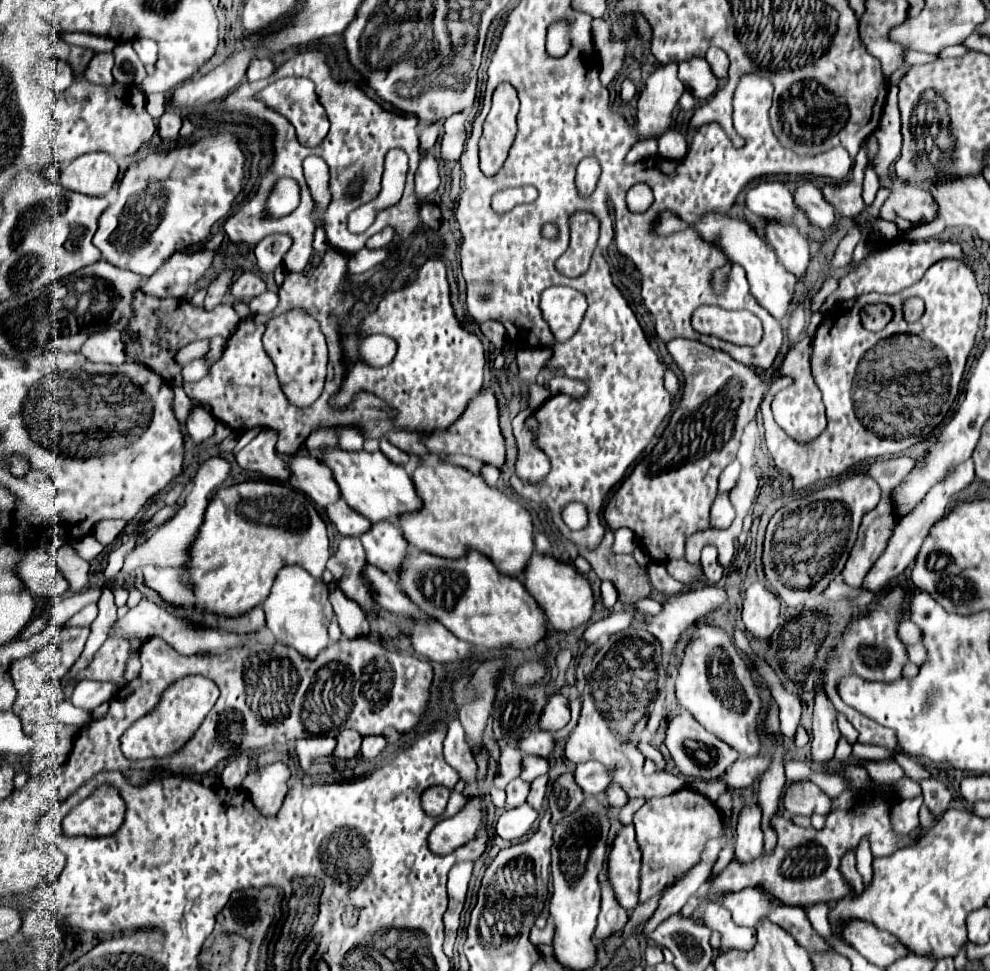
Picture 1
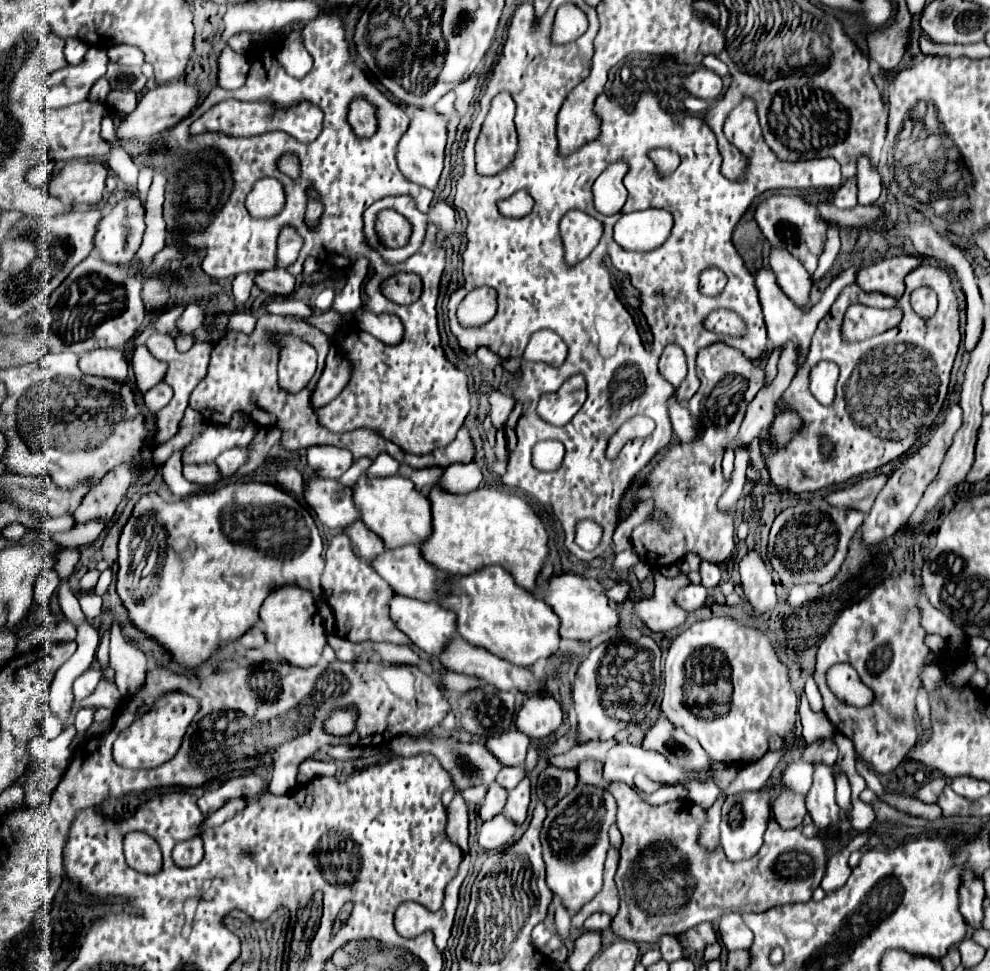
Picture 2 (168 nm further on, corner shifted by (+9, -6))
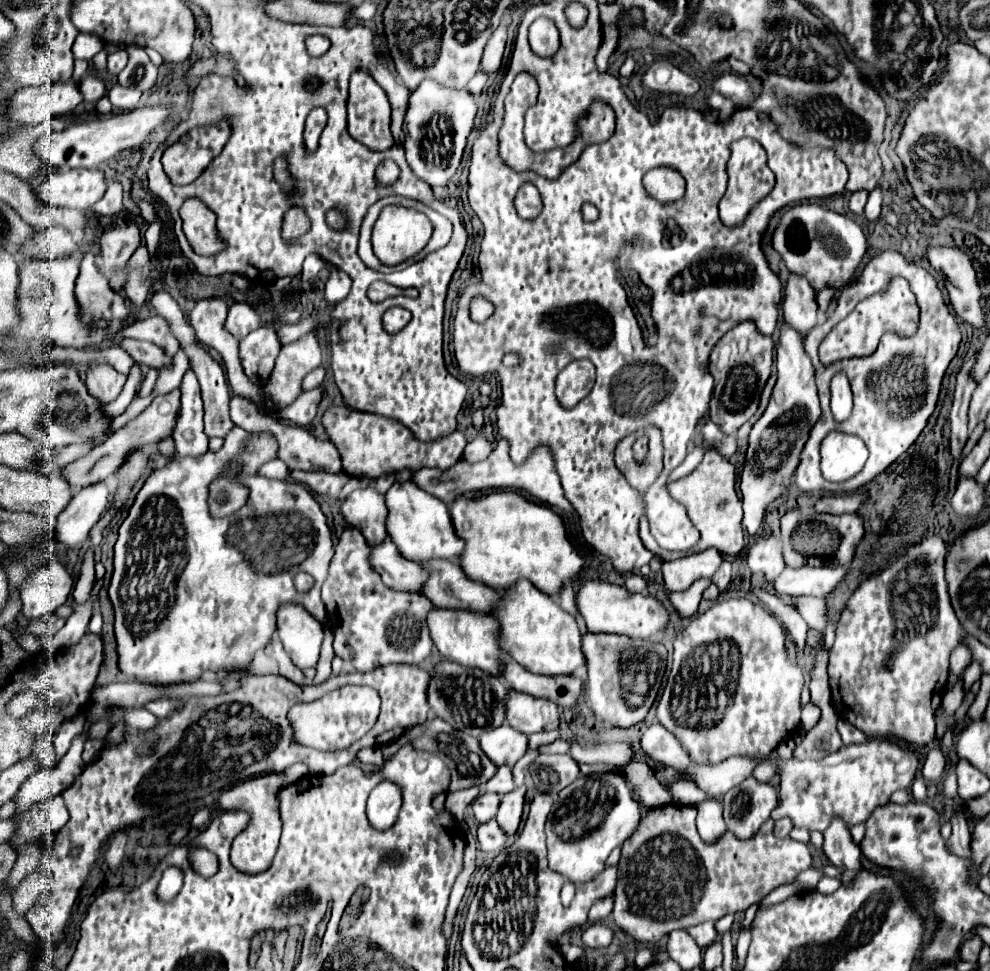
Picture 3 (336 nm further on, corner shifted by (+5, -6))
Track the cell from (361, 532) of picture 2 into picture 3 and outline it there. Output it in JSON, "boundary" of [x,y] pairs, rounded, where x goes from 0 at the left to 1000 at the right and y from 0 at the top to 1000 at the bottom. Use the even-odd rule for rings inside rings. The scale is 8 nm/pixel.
{"boundary":[[[390,552],[384,560],[376,562],[372,577],[376,587],[380,587],[388,601],[392,601],[394,606],[424,610],[430,595],[428,585],[422,579],[410,577],[396,560],[394,552]]]}

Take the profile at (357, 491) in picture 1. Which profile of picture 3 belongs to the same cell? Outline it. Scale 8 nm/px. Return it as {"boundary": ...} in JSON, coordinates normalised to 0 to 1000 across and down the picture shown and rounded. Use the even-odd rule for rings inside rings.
{"boundary":[[[412,494],[396,498],[396,503],[390,507],[390,523],[392,523],[390,546],[408,575],[424,579],[432,575],[459,577],[465,573],[469,558],[461,552],[453,523],[446,515],[424,505],[418,496]]]}

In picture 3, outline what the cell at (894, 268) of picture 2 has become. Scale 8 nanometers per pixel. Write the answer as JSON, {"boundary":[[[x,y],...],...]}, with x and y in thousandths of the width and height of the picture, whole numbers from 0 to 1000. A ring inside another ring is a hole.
{"boundary":[[[905,285],[898,292],[895,301],[889,305],[879,305],[865,313],[865,317],[857,323],[855,330],[844,334],[840,342],[832,348],[828,354],[828,373],[840,375],[853,369],[863,367],[879,367],[891,344],[905,342],[911,346],[919,346],[925,342],[925,334],[928,334],[929,320],[925,313],[925,306],[920,301],[918,291],[911,285]]]}

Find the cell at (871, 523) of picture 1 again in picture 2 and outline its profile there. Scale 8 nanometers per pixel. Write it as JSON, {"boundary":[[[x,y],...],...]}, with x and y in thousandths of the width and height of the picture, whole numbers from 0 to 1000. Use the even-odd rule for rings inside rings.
{"boundary":[[[964,416],[960,420],[960,424],[956,426],[954,437],[941,447],[939,455],[935,459],[931,459],[925,468],[921,468],[917,474],[913,474],[911,480],[899,488],[895,501],[889,505],[885,519],[881,521],[879,529],[875,531],[875,536],[869,544],[869,550],[871,550],[871,556],[875,562],[883,562],[883,560],[891,558],[893,554],[901,552],[921,531],[921,527],[925,525],[925,519],[933,511],[933,503],[937,503],[937,498],[941,498],[941,494],[945,492],[945,486],[954,474],[954,465],[958,463],[958,457],[962,457],[962,449],[968,445],[970,437],[972,437],[972,420],[970,420],[970,416]]]}

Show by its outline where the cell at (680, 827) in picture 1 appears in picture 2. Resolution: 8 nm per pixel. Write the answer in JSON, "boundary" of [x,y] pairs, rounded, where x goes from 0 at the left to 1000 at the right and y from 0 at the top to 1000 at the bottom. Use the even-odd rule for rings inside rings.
{"boundary":[[[618,805],[614,814],[624,826],[622,849],[630,861],[626,873],[626,892],[620,902],[626,919],[626,937],[618,945],[616,956],[630,968],[661,972],[669,962],[687,962],[707,950],[725,950],[737,939],[772,939],[788,931],[816,929],[822,915],[828,912],[834,894],[832,869],[828,863],[814,863],[806,853],[790,855],[782,844],[778,844],[768,877],[758,886],[739,890],[729,875],[713,877],[701,867],[701,838],[707,838],[707,830],[699,824],[681,824],[667,830],[657,830],[634,807]]]}

